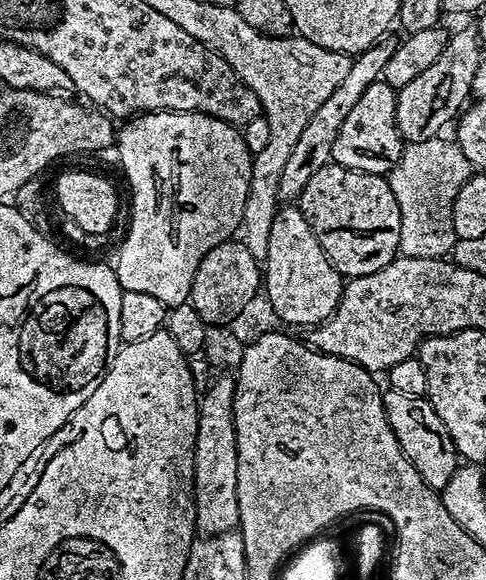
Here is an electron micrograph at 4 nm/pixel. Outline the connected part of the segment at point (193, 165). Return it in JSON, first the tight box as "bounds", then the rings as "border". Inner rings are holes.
{"bounds":[115,112,253,298],"border":[[[143,112],[132,118],[126,119],[125,124],[120,125],[119,131],[115,136],[115,153],[121,159],[121,168],[125,171],[125,180],[129,183],[129,192],[133,195],[133,209],[129,212],[129,229],[125,232],[125,241],[117,248],[117,264],[115,263],[115,271],[117,273],[117,281],[122,286],[122,289],[131,291],[131,292],[142,292],[143,294],[151,294],[158,298],[166,298],[165,296],[177,296],[173,298],[181,298],[186,295],[189,281],[195,278],[195,270],[199,270],[199,262],[201,259],[207,255],[211,250],[215,250],[215,246],[219,246],[225,240],[230,239],[234,235],[233,231],[236,233],[241,227],[241,219],[243,218],[243,206],[247,202],[247,190],[249,189],[249,183],[251,182],[251,170],[253,169],[253,156],[247,150],[245,145],[245,137],[234,125],[223,122],[219,118],[214,116],[208,116],[207,114],[199,114],[198,112]]]}

